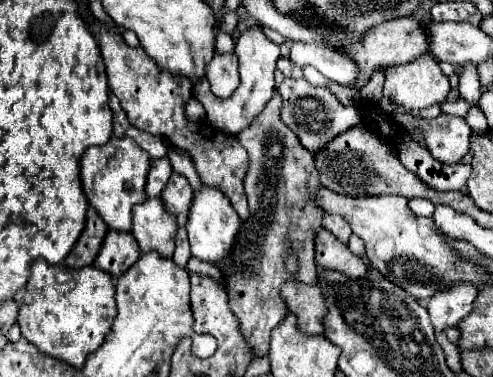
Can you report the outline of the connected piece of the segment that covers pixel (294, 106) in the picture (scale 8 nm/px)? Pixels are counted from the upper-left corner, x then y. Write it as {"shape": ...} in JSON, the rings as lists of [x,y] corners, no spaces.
{"shape":[[[286,78],[276,88],[276,92],[282,94],[282,98],[284,98],[282,120],[292,128],[292,132],[296,132],[300,144],[308,152],[312,152],[312,154],[324,150],[326,144],[330,140],[334,140],[338,134],[342,134],[342,132],[346,132],[352,126],[356,126],[356,124],[362,122],[362,116],[360,116],[358,106],[344,106],[342,102],[338,102],[338,98],[330,90],[310,86],[304,78],[302,80]]]}

